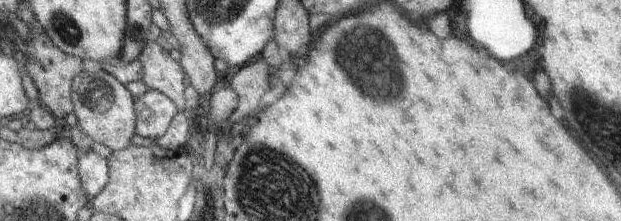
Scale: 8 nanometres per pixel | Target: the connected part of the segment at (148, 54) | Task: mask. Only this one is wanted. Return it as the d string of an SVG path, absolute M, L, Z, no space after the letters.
M154 33L139 58L143 66L141 82L149 90L158 90L165 94L169 100L173 100L178 112L183 113L187 108L183 98L183 88L185 88L183 70L175 60L167 56L169 52L161 48L155 39Z

